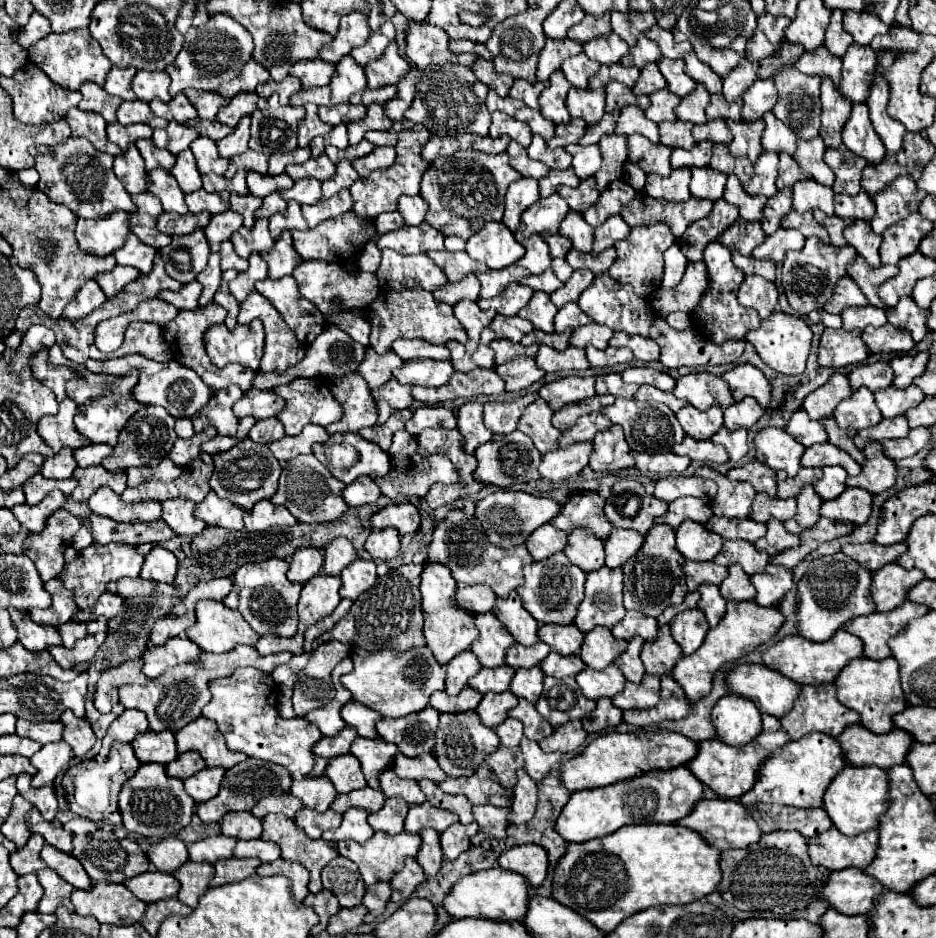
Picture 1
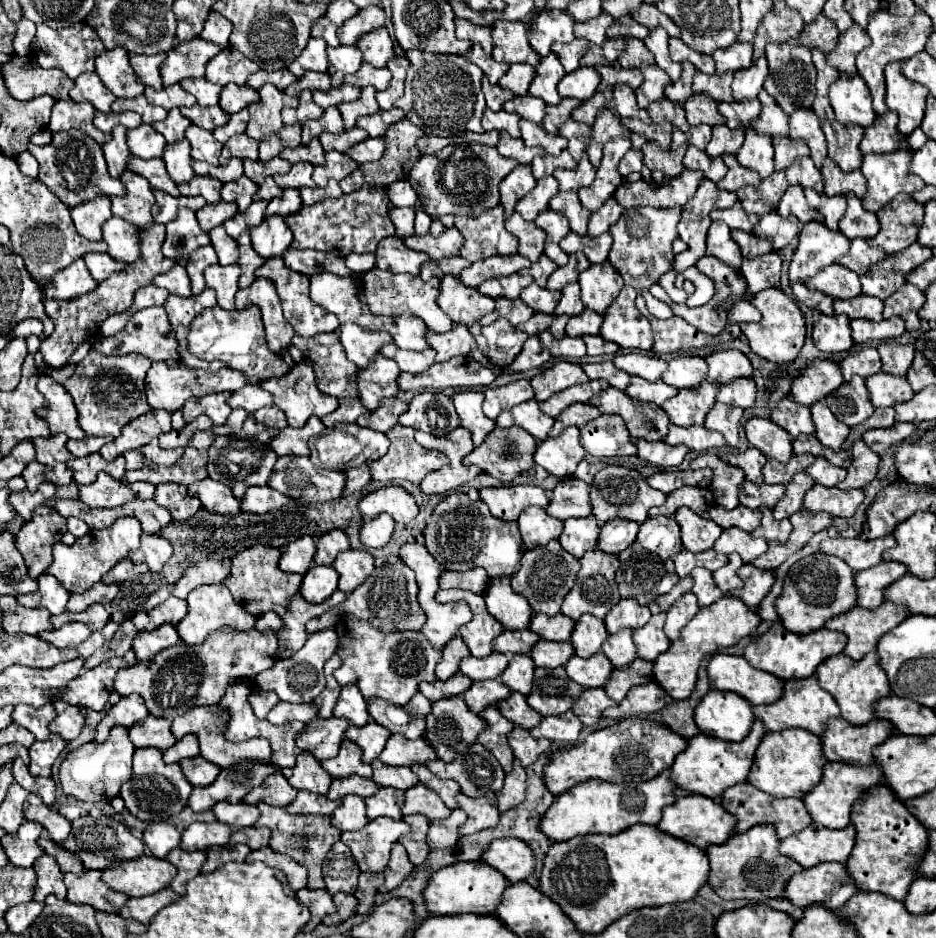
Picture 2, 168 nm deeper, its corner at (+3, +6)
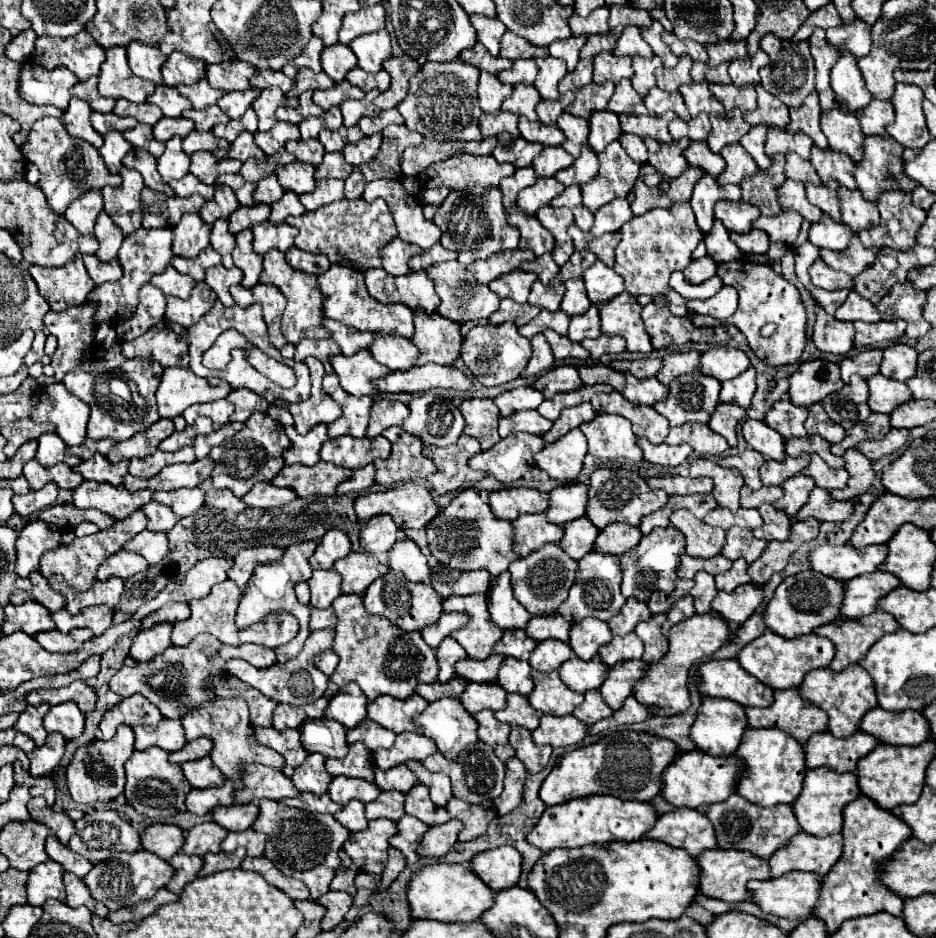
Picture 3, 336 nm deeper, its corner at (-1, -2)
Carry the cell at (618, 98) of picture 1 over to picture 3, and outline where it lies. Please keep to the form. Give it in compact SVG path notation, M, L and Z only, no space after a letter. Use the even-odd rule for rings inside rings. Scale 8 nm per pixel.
M600 52L594 58L594 82L614 82L618 84L622 78L632 78L632 58L630 56L614 56L612 52Z

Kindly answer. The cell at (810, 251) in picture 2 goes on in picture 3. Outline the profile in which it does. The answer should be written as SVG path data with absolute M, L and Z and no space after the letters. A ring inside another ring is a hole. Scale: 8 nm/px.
M826 214L810 226L810 242L820 248L830 248L836 252L846 248L852 236L852 230L844 222L836 222Z

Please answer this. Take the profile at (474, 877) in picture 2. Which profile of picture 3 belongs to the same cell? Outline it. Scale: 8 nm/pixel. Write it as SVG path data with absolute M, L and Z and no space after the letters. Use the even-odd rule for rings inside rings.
M430 864L422 866L414 872L406 888L406 902L410 906L410 914L414 918L428 918L440 922L474 922L480 912L490 908L494 900L494 892L464 864Z

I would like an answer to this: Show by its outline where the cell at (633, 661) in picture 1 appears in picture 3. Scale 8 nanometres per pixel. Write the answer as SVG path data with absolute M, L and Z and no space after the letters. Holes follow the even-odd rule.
M630 632L626 636L612 636L612 640L608 644L604 644L600 648L600 658L604 664L614 666L620 660L632 660L632 658L640 658L642 656L642 640Z

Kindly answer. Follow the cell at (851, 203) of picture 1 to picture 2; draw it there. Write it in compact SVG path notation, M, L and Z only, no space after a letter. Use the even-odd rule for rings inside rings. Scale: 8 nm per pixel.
M826 158L824 166L822 166L822 176L824 176L824 194L826 196L854 194L856 198L864 200L866 178L862 176L860 170L846 174L836 164L830 164L830 160Z

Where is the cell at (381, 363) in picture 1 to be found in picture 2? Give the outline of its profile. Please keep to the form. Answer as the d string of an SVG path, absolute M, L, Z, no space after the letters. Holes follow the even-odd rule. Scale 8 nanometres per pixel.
M354 324L340 326L340 342L346 350L346 356L358 366L368 368L374 362L374 356L380 354L382 346L390 344L392 338L388 332L370 332Z

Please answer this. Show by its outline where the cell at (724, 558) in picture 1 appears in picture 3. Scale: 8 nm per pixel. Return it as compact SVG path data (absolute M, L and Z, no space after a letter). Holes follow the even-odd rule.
M730 528L728 530L728 540L722 548L722 554L730 560L738 560L738 558L744 558L748 564L752 564L766 548L766 540L758 540L752 536L750 530L746 528Z

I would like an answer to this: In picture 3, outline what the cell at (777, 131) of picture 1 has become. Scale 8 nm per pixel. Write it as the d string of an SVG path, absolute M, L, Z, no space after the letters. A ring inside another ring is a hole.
M760 84L756 88L756 100L758 100L756 110L744 114L744 120L750 126L766 124L766 126L776 126L776 128L786 128L786 124L788 124L788 106L784 102L780 102L776 96L766 92Z

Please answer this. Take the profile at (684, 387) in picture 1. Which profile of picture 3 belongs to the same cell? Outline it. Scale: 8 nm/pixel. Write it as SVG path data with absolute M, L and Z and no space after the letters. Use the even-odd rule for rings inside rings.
M690 350L690 352L678 352L678 354L666 354L662 358L662 368L656 374L656 378L664 386L668 386L674 376L696 372L698 370L698 364L700 364L698 358L700 358L700 354L694 352L694 350Z

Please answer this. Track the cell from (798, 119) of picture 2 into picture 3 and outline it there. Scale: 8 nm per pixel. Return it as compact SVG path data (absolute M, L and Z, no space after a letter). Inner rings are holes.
M812 92L798 108L790 108L790 122L786 126L788 132L804 132L808 134L818 148L828 148L826 136L822 136L820 130L820 102L818 92Z

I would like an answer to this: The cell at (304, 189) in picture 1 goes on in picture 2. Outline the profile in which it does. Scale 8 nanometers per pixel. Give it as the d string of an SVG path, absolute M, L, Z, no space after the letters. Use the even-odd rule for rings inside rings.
M294 164L292 170L284 176L274 176L274 182L280 186L280 188L302 188L302 186L310 186L314 188L316 182L312 180L312 170L314 166L312 164Z

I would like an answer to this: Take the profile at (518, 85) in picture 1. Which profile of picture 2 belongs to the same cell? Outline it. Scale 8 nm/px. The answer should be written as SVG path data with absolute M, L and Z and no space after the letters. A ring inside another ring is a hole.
M512 64L510 70L500 78L500 86L514 92L516 96L526 96L534 76L536 70L530 68L530 64Z

